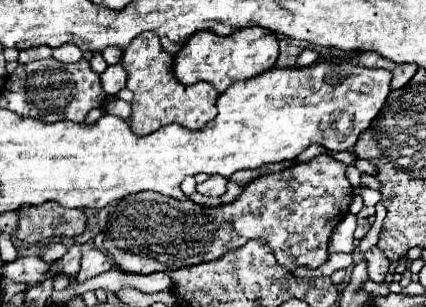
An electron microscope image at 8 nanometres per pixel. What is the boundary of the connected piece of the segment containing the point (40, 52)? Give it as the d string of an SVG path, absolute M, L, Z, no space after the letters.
M50 46L26 48L26 50L20 50L18 64L28 64L28 62L32 62L32 60L40 60L40 58L48 58L48 56L52 56L52 48L50 48Z

